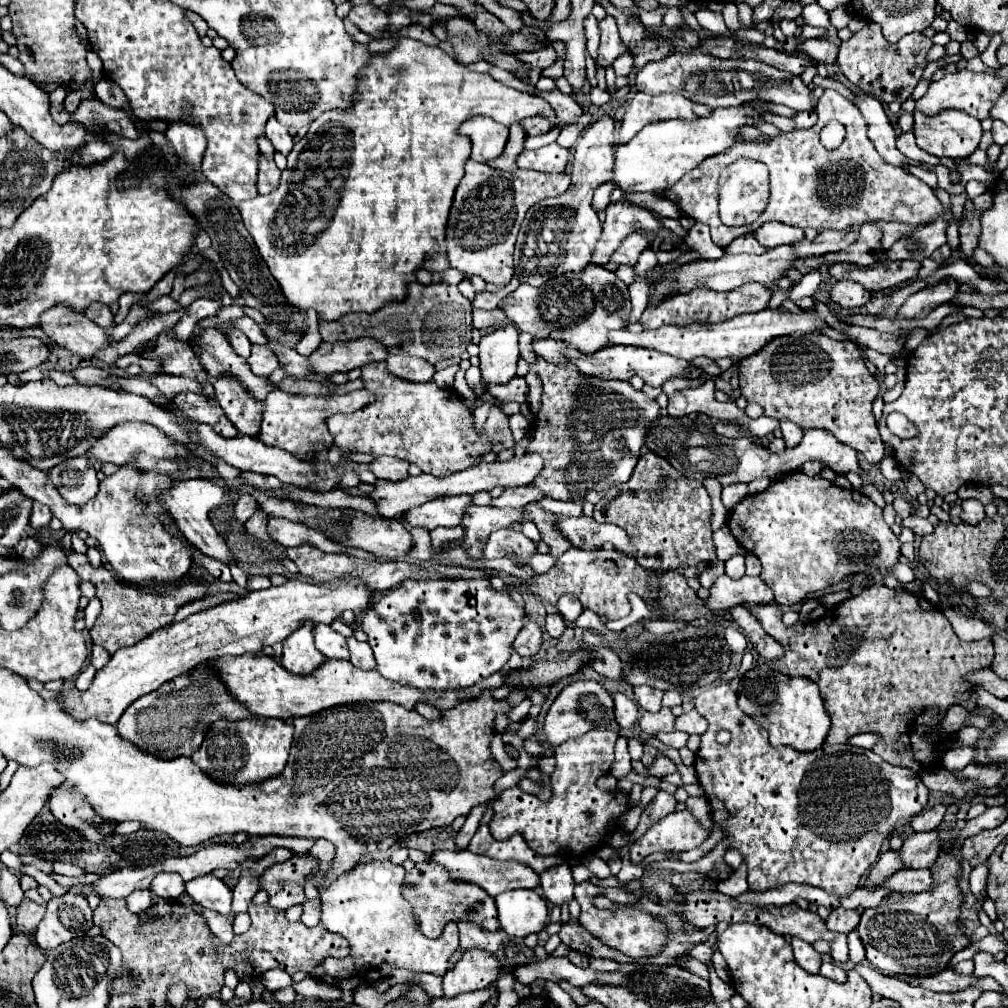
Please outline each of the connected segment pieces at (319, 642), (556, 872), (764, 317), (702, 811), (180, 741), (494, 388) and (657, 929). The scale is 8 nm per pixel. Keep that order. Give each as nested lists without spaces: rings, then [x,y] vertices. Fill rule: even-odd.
[[[329,625],[315,627],[315,645],[329,659],[349,659],[347,639],[333,631]]]
[[[561,863],[561,865],[541,871],[541,889],[543,889],[545,899],[551,905],[569,903],[573,899],[573,887],[575,887],[575,881],[571,877],[569,865]]]
[[[775,307],[775,309],[765,309],[759,313],[739,315],[729,321],[715,323],[715,325],[705,325],[705,323],[693,323],[687,327],[667,325],[667,327],[661,327],[655,331],[641,331],[641,333],[631,333],[627,329],[621,329],[621,331],[613,331],[607,335],[607,339],[609,339],[607,347],[611,347],[611,345],[643,347],[643,349],[653,349],[653,351],[661,351],[661,353],[679,357],[683,361],[693,361],[695,357],[709,357],[713,361],[721,359],[721,357],[743,359],[747,355],[761,351],[775,337],[791,335],[795,331],[797,333],[823,333],[829,327],[833,327],[833,323],[829,323],[823,315],[819,315],[815,307],[811,307],[809,311],[803,311],[803,313],[789,313],[789,311],[783,311],[781,307]]]
[[[689,797],[685,801],[685,805],[701,821],[701,825],[705,829],[713,829],[713,821],[709,821],[709,803],[705,799],[701,799],[701,797]]]
[[[201,663],[199,669],[193,669],[191,673],[177,677],[167,685],[161,685],[159,689],[155,689],[155,693],[149,693],[147,697],[141,697],[131,707],[127,707],[123,717],[117,721],[117,731],[123,739],[135,743],[137,747],[143,747],[155,757],[191,757],[201,747],[203,737],[215,719],[227,717],[235,721],[249,715],[251,713],[229,695],[215,671],[209,665]]]
[[[513,377],[509,383],[489,385],[489,393],[491,393],[493,397],[497,397],[499,401],[503,401],[503,403],[507,403],[507,401],[525,403],[525,401],[527,401],[529,387],[527,387],[527,383],[525,383],[525,377]]]
[[[581,883],[579,887],[575,887],[575,897],[579,901],[581,913],[579,922],[591,935],[595,935],[599,941],[603,941],[607,947],[621,951],[627,957],[651,957],[651,955],[659,955],[663,951],[663,947],[669,943],[669,927],[653,917],[647,911],[639,911],[639,909],[617,909],[617,911],[609,911],[609,909],[597,909],[593,905],[593,897],[595,895],[605,895],[611,901],[617,903],[635,903],[637,895],[633,891],[621,891],[621,889],[601,889],[597,885],[591,883]],[[597,909],[597,911],[595,911]],[[592,913],[595,913],[593,915]]]

